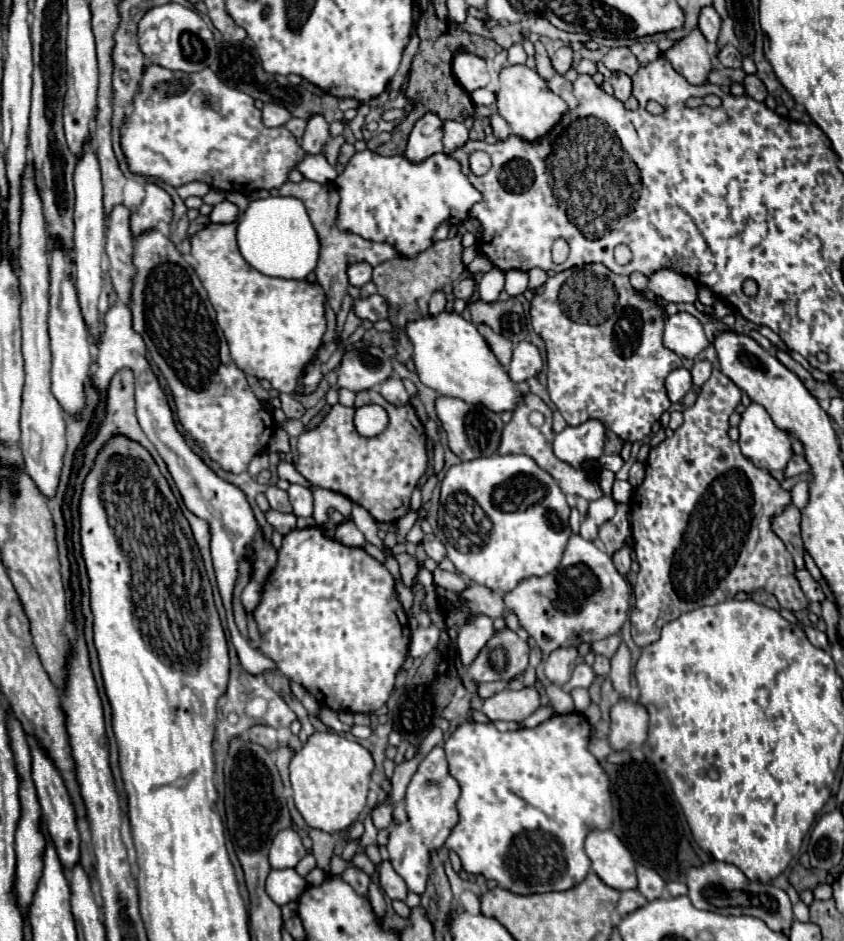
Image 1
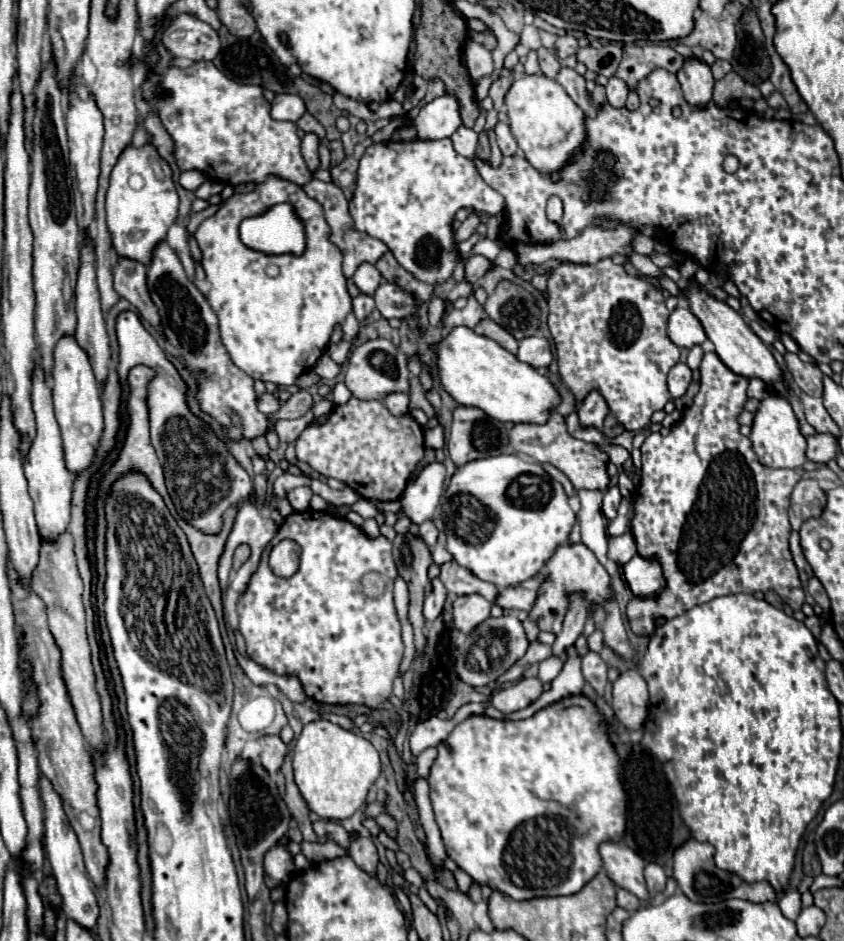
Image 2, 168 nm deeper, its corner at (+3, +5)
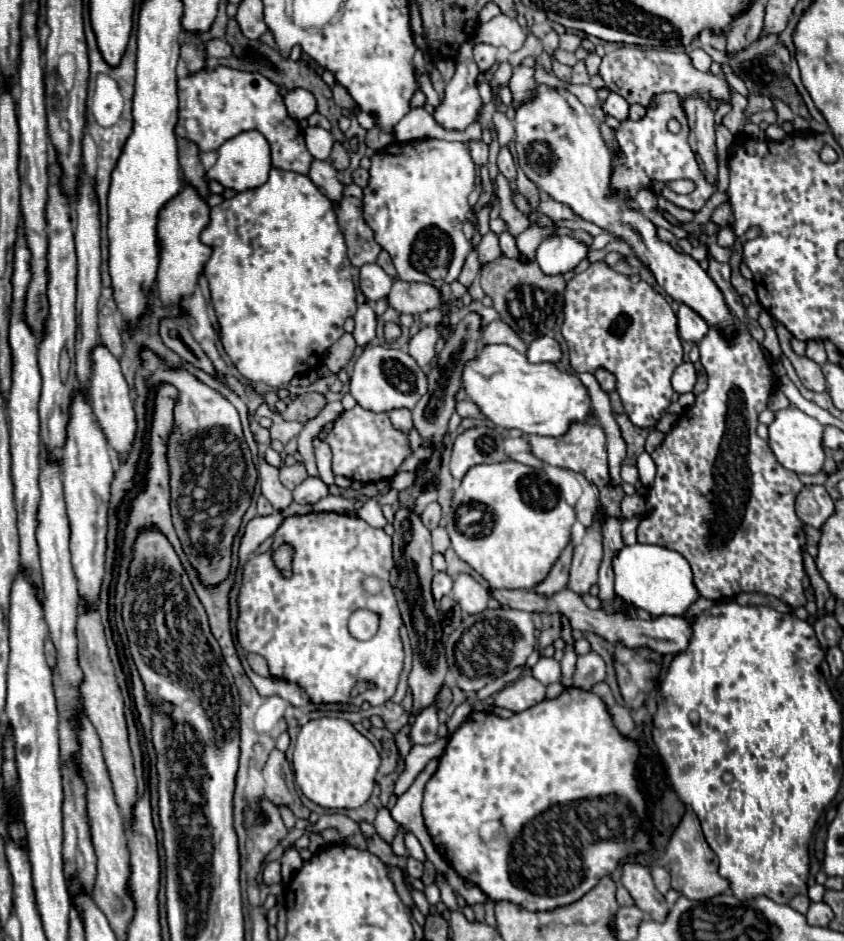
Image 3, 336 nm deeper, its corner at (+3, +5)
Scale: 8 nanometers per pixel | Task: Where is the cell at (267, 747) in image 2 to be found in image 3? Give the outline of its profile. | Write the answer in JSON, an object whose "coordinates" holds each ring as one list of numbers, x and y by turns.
{"coordinates":[[272,750,270,758,262,770,266,780,266,798,276,806,286,806,296,818,308,818,310,810,300,802,300,796,294,788,292,770,286,756,280,750]]}

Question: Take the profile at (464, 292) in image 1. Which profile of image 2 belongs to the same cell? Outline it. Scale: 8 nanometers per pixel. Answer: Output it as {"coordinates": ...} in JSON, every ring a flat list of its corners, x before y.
{"coordinates":[[472,256,466,260,466,282,474,284,476,280,480,280,490,268,490,260,486,260,484,256]]}

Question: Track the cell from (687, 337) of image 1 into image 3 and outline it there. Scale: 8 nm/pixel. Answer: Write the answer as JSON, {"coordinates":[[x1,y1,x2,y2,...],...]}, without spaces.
{"coordinates":[[680,304,680,310,676,316,678,316,678,332,682,340,698,344,706,336,708,332,706,320,698,312,694,312,690,306]]}

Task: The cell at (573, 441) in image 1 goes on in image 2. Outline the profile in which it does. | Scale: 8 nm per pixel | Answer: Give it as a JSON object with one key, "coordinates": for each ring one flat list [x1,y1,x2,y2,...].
{"coordinates":[[590,392,590,396,582,402,580,410,578,410,578,418,580,418,580,426,582,428,602,428,602,422,608,414,608,406,604,402,604,398,598,392]]}

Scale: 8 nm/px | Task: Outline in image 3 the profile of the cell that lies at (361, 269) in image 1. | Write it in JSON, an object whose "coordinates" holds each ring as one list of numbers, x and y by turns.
{"coordinates":[[364,264,360,268,360,286,362,286,362,292,372,302,388,296,390,288,392,288,392,282,394,280,378,264]]}

